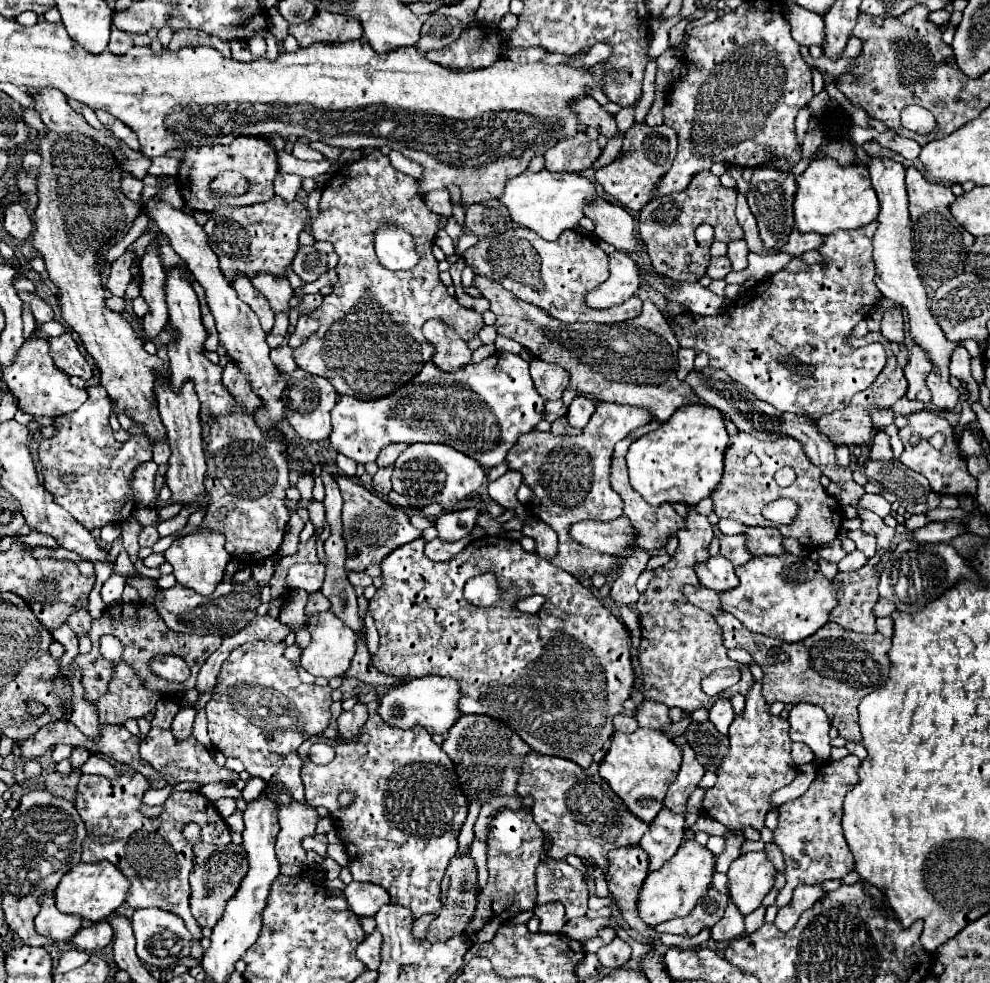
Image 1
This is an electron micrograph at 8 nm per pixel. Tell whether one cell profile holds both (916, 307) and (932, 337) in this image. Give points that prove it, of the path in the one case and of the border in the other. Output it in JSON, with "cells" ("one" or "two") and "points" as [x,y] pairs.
{"cells":"one","points":[[919,324]]}

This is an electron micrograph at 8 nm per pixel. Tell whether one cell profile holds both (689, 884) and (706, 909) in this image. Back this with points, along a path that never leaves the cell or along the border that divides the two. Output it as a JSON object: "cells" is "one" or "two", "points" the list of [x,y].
{"cells":"two","points":[[671,920],[689,915],[697,906],[699,899],[704,897],[709,887],[712,886]]}

